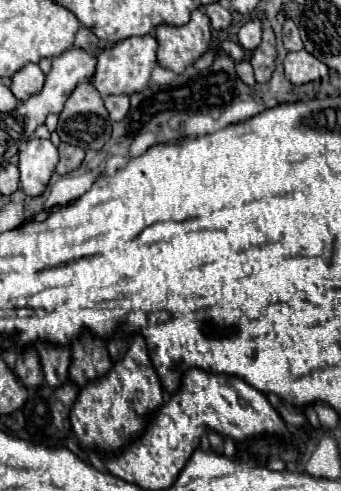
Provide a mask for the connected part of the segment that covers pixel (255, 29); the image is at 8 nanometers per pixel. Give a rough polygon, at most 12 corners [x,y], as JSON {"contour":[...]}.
{"contour":[[246,22],[238,32],[238,44],[254,50],[262,38],[262,22]]}

